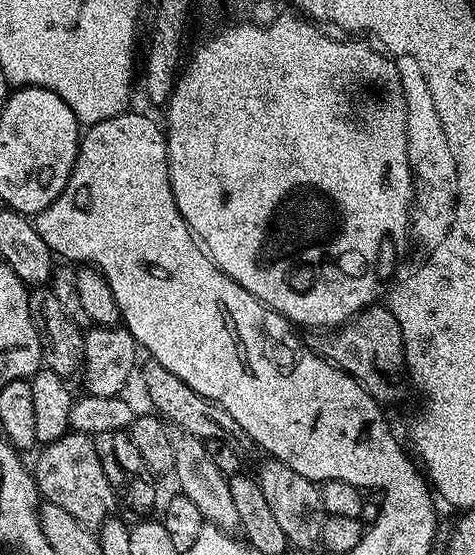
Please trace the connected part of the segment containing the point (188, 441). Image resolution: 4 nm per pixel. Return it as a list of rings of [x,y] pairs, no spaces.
[[[168,425],[167,435],[169,445],[173,448],[173,460],[175,461],[173,478],[179,481],[178,493],[193,500],[193,505],[201,511],[206,525],[216,526],[228,532],[238,531],[237,507],[233,505],[233,496],[229,492],[228,475],[223,474],[221,468],[217,468],[208,443],[202,438],[185,432],[180,426]]]

